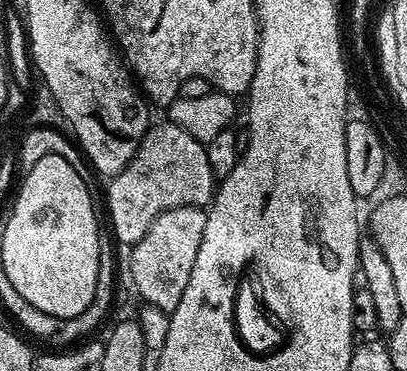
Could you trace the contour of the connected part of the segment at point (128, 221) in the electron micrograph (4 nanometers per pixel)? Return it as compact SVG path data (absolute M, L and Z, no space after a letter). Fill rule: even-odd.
M168 120L162 122L162 126L150 125L141 142L141 147L137 149L136 156L130 160L127 168L123 168L123 172L119 172L107 182L109 186L109 219L107 222L112 229L113 238L120 245L122 242L125 248L132 248L136 242L143 240L143 236L147 236L151 224L155 224L157 217L171 208L208 207L219 185L218 178L213 175L211 160L207 160L206 143L195 140L195 136L187 136L187 132L183 132L183 128L179 128L173 122Z

